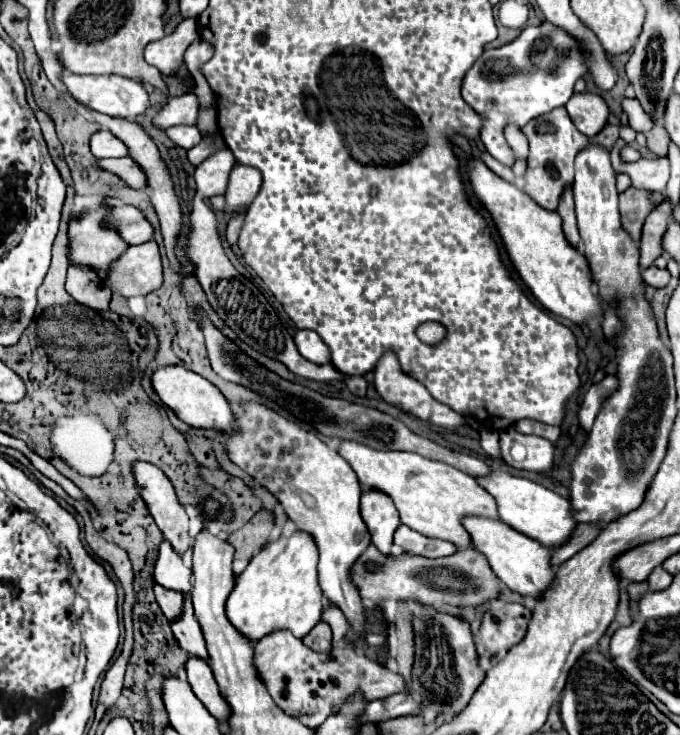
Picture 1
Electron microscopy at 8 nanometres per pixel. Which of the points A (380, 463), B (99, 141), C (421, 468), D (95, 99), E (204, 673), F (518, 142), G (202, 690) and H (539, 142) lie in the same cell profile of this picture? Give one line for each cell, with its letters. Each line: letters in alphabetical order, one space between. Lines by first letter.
A C
B
D
E G
F
H

